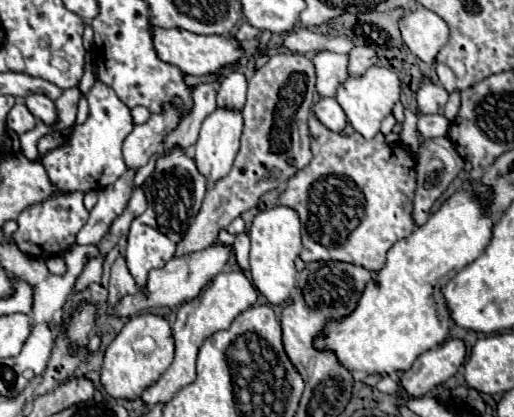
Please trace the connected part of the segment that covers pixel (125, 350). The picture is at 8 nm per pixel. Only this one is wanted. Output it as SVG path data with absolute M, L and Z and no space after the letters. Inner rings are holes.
M140 314L130 318L120 330L120 334L108 344L104 352L104 364L100 370L100 382L112 398L136 400L148 386L156 384L156 380L166 372L172 360L174 360L174 340L168 320L154 314ZM140 338L148 338L152 342L150 352L142 352L140 348L144 346L136 346Z

